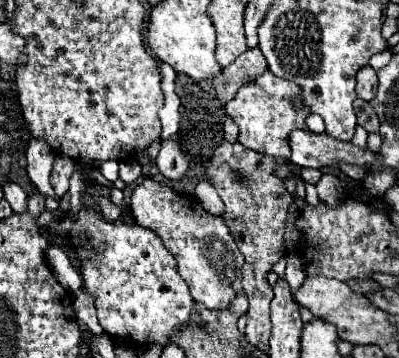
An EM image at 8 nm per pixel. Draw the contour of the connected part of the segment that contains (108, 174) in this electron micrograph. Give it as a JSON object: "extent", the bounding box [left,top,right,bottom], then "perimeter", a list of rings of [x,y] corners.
{"extent":[100,160,118,182],"perimeter":[[[108,160],[100,166],[102,170],[102,176],[108,180],[108,182],[114,182],[118,180],[118,162],[116,160]]]}

